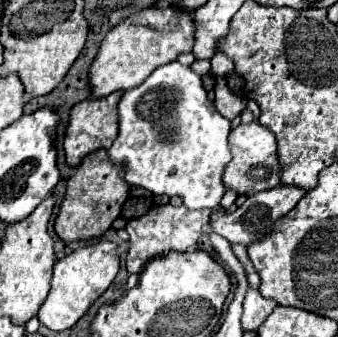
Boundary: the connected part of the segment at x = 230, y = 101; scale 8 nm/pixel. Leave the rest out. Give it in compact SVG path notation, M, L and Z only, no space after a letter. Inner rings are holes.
M216 78L216 98L214 98L214 104L218 108L218 112L230 120L234 120L244 108L246 108L246 100L232 94L226 86L226 80L224 78Z

